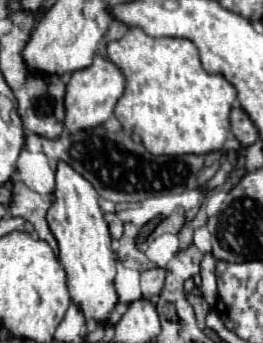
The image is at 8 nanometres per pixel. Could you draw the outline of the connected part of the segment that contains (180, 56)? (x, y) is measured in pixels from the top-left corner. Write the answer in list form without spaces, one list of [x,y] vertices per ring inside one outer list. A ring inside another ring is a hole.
[[[133,27],[125,33],[123,39],[107,43],[105,55],[127,77],[125,95],[115,107],[115,117],[121,121],[125,131],[131,131],[141,137],[145,149],[151,155],[205,155],[223,147],[229,135],[229,111],[233,105],[235,87],[223,75],[211,75],[201,67],[199,51],[189,39],[153,39],[145,35],[143,29]]]

